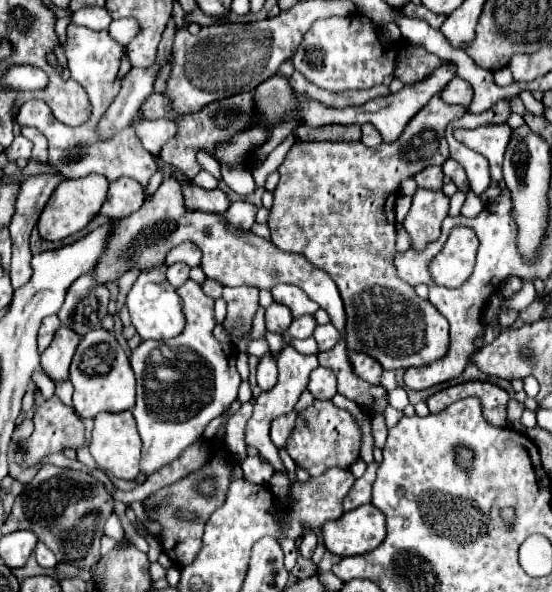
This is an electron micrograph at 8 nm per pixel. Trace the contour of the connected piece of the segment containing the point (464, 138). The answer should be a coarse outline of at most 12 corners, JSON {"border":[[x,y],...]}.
{"border":[[511,127],[457,129],[463,145],[489,161],[491,179],[501,179]]}

